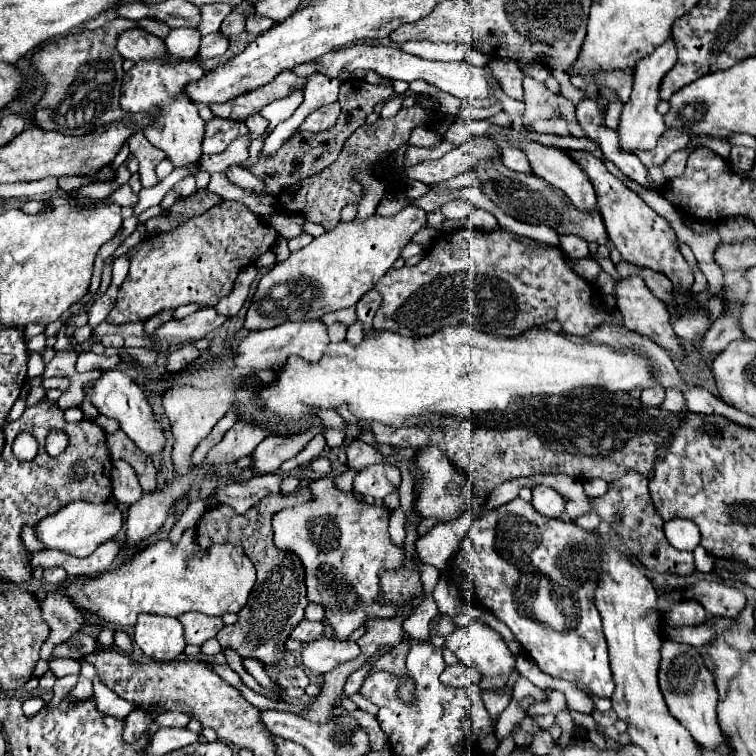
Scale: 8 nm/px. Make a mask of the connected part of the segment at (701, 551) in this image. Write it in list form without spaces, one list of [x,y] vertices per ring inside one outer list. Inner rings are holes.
[[[698,545],[693,551],[693,556],[697,571],[708,573],[713,570],[714,557],[704,547]]]

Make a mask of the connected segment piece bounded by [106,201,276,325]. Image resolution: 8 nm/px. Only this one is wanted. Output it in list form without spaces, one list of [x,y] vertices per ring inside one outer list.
[[[222,201],[202,217],[136,245],[130,251],[130,271],[118,291],[114,309],[106,323],[124,325],[146,321],[160,311],[172,311],[180,305],[198,303],[200,307],[214,307],[222,297],[230,295],[240,269],[254,265],[254,261],[272,249],[276,231],[262,225],[246,205],[236,201]]]

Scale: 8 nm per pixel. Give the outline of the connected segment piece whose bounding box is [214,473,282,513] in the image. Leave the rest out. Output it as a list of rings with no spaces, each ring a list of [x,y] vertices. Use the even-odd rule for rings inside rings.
[[[274,473],[268,475],[254,475],[248,481],[236,481],[222,485],[214,499],[218,499],[224,505],[230,505],[238,513],[246,513],[252,505],[256,505],[262,497],[280,493],[280,477]]]

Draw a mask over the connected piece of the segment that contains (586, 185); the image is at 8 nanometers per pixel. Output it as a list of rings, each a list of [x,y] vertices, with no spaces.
[[[522,141],[520,149],[526,153],[534,175],[562,189],[578,209],[596,209],[594,187],[584,169],[570,157],[566,149],[544,147],[534,141]]]

